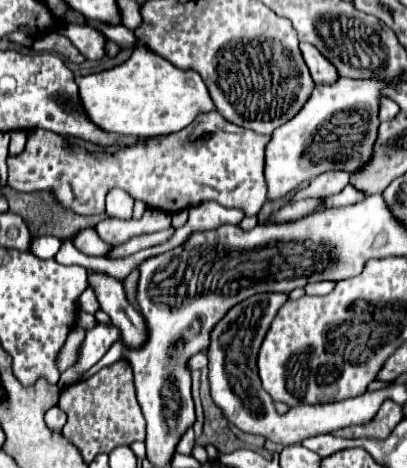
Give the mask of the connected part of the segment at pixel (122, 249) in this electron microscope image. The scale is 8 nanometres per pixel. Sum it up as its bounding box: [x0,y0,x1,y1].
[109,228,175,258]

